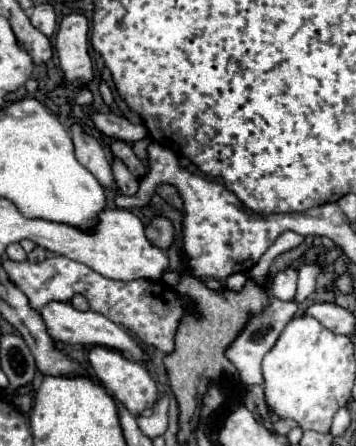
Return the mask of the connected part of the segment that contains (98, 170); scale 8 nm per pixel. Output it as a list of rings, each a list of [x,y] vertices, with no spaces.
[[[73,124],[71,130],[71,140],[75,146],[75,158],[107,188],[115,188],[113,182],[113,174],[111,174],[111,164],[109,158],[103,150],[103,146],[89,134],[83,132],[83,128],[79,124]]]

